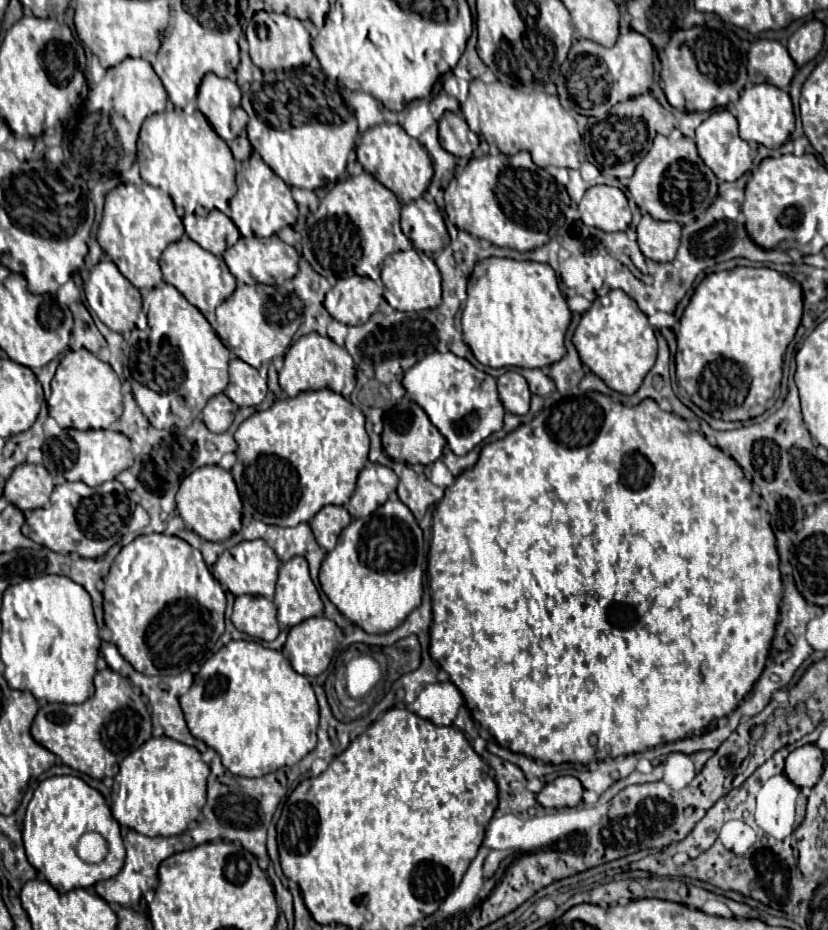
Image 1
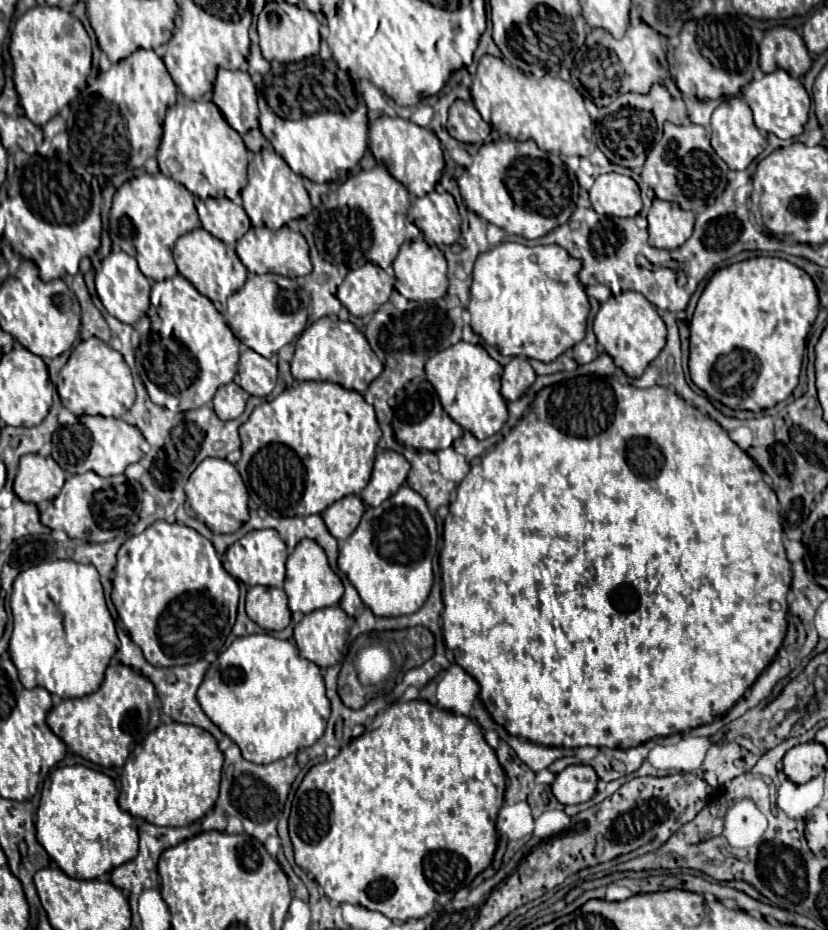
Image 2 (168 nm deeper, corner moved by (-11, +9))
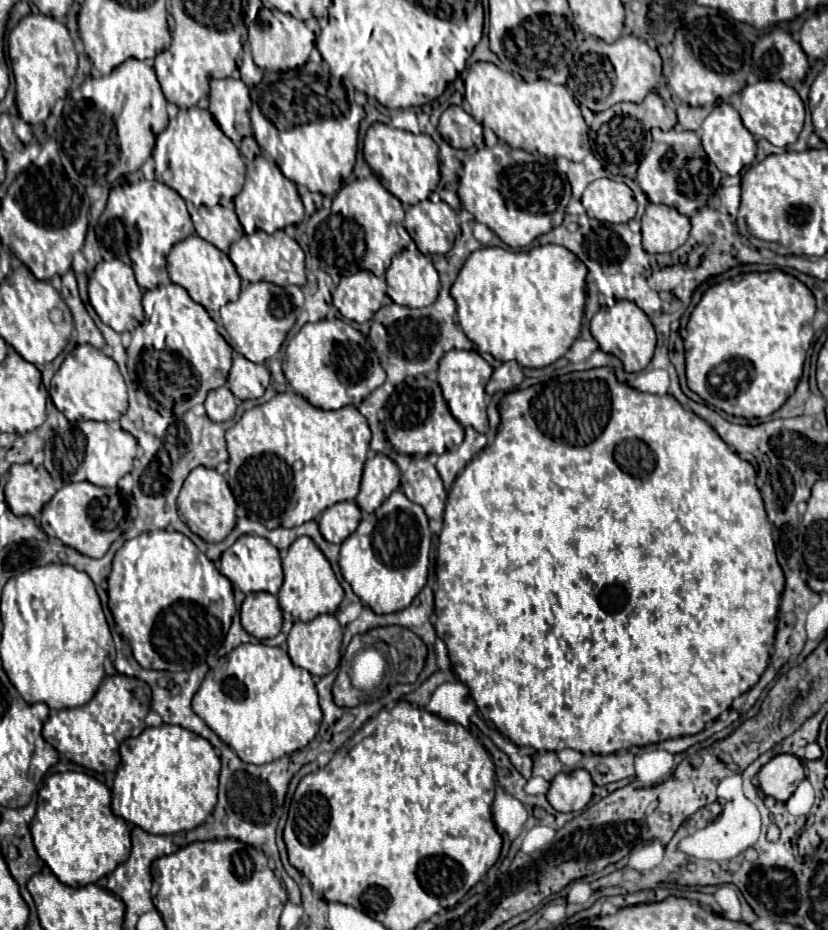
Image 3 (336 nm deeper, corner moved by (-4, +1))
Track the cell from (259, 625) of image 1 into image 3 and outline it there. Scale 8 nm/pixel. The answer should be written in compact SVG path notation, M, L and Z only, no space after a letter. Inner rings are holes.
M249 593L241 605L243 629L257 637L269 639L281 633L281 609L277 597L271 593Z

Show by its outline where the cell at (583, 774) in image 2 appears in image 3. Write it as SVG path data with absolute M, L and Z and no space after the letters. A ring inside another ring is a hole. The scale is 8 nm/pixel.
M585 769L559 773L547 791L547 799L557 811L581 811L593 795L593 781Z

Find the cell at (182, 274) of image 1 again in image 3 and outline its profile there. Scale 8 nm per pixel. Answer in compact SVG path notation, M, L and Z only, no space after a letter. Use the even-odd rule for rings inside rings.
M191 235L179 243L173 245L169 257L167 257L167 271L173 283L187 289L191 299L207 309L213 321L219 323L221 305L234 302L238 299L241 290L241 278L235 266L228 257L228 252L223 253L211 243L203 241L197 235Z

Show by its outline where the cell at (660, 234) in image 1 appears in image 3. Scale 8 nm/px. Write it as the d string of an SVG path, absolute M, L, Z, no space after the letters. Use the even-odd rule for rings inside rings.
M649 203L641 219L643 249L647 253L671 253L685 243L689 229L689 219L677 209Z

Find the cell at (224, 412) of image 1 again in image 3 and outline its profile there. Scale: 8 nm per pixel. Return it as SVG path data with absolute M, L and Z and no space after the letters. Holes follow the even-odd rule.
M219 387L211 391L205 399L205 409L211 421L221 423L221 421L231 421L237 409L237 399L227 387Z

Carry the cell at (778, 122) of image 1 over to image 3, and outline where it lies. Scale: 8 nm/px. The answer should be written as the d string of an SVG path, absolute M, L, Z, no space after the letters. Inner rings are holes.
M759 81L759 83L757 83ZM760 81L748 84L741 91L741 103L739 103L739 115L743 125L749 129L751 135L767 139L775 147L787 147L793 145L803 129L805 119L805 107L797 91L783 81ZM755 84L755 85L754 85Z

